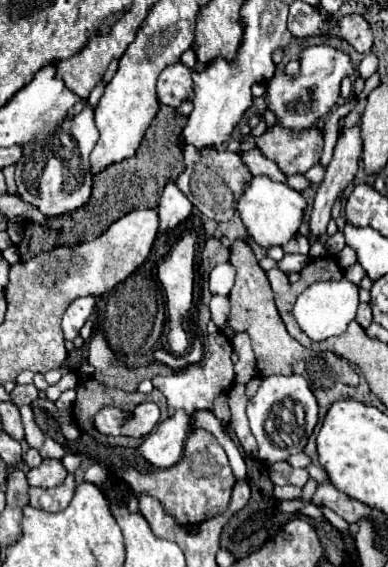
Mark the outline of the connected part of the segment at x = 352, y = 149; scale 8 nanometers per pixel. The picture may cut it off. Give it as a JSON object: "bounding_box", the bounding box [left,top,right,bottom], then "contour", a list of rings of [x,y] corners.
{"bounding_box":[309,126,361,240],"contour":[[[359,126],[347,128],[335,146],[335,154],[331,164],[327,166],[325,180],[319,184],[315,202],[313,202],[313,212],[309,216],[309,240],[317,240],[319,236],[325,234],[327,222],[331,220],[331,208],[337,200],[337,196],[347,188],[349,182],[353,182],[357,174],[357,164],[361,160],[361,134]]]}

